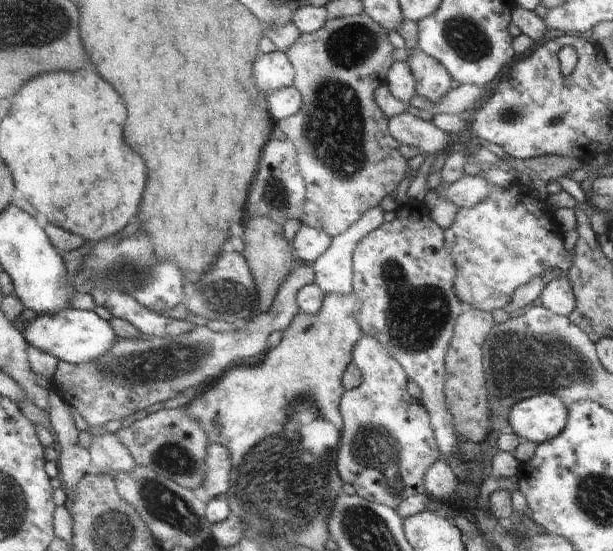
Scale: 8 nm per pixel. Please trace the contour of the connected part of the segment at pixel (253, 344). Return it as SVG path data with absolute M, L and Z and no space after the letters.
M311 263L297 264L287 276L279 294L269 308L255 317L241 320L235 330L213 332L207 326L195 325L189 333L177 338L155 338L142 335L137 340L119 338L96 361L70 364L59 361L52 379L53 390L78 416L83 425L79 432L79 444L89 450L91 438L103 433L103 424L109 421L125 420L153 404L164 402L187 389L200 389L203 382L222 378L231 366L240 365L245 358L261 358L265 355L271 332L285 332L300 314L296 302L299 290L314 283Z

